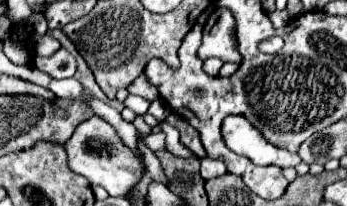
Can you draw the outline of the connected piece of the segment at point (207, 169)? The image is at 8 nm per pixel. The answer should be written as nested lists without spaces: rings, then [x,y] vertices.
[[[202,159],[202,169],[200,169],[200,175],[204,179],[214,179],[214,177],[220,177],[226,173],[226,167],[220,159]]]

